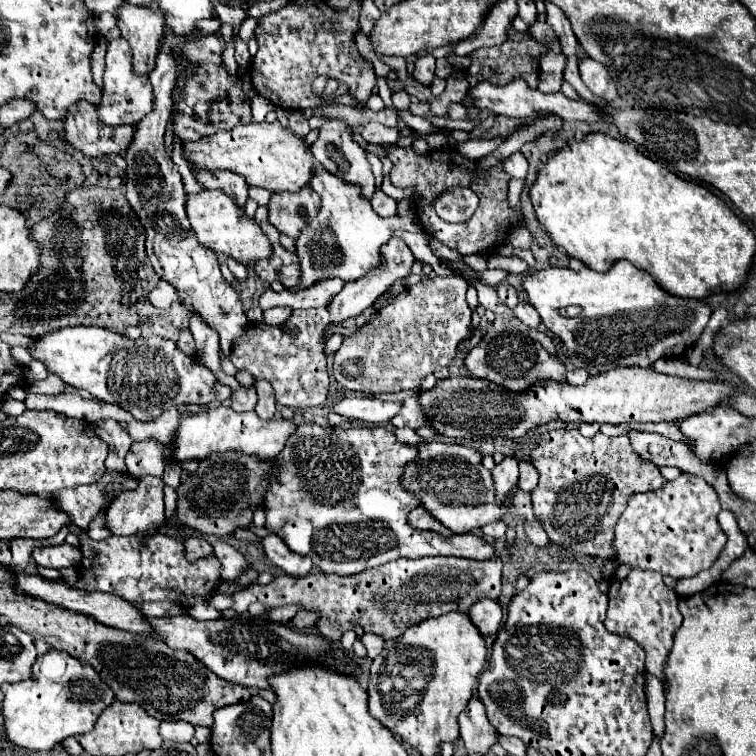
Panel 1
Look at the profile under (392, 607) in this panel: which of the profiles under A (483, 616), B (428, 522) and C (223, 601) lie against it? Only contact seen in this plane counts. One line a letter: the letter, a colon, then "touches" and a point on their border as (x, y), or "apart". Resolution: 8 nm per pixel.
A: touches (480, 600)
B: apart
C: touches (233, 601)

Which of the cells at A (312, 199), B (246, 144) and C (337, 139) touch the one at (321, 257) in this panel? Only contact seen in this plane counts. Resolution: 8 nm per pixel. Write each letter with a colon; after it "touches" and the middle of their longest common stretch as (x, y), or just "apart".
A: touches (316, 214)
B: touches (312, 174)
C: touches (342, 180)

